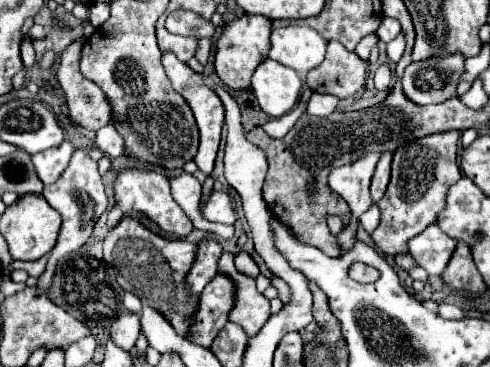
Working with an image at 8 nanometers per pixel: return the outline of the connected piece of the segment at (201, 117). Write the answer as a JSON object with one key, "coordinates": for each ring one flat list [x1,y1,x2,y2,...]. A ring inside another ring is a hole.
{"coordinates":[[162,53,162,65,166,69,166,75,170,77,172,81,172,87,174,91,178,91,186,103,190,105,194,117,196,117,196,123,198,123,198,129,200,129,200,147,198,147,198,153,194,157,194,163,198,165,198,169,204,173,204,175,210,175,212,173,212,167,214,167,214,159,216,159,216,151,218,151,218,143,220,143,220,131,222,131,222,123,224,123,224,107,222,107,222,101,218,99,218,95,204,83,204,79,194,73,186,63,178,61,172,53]]}

